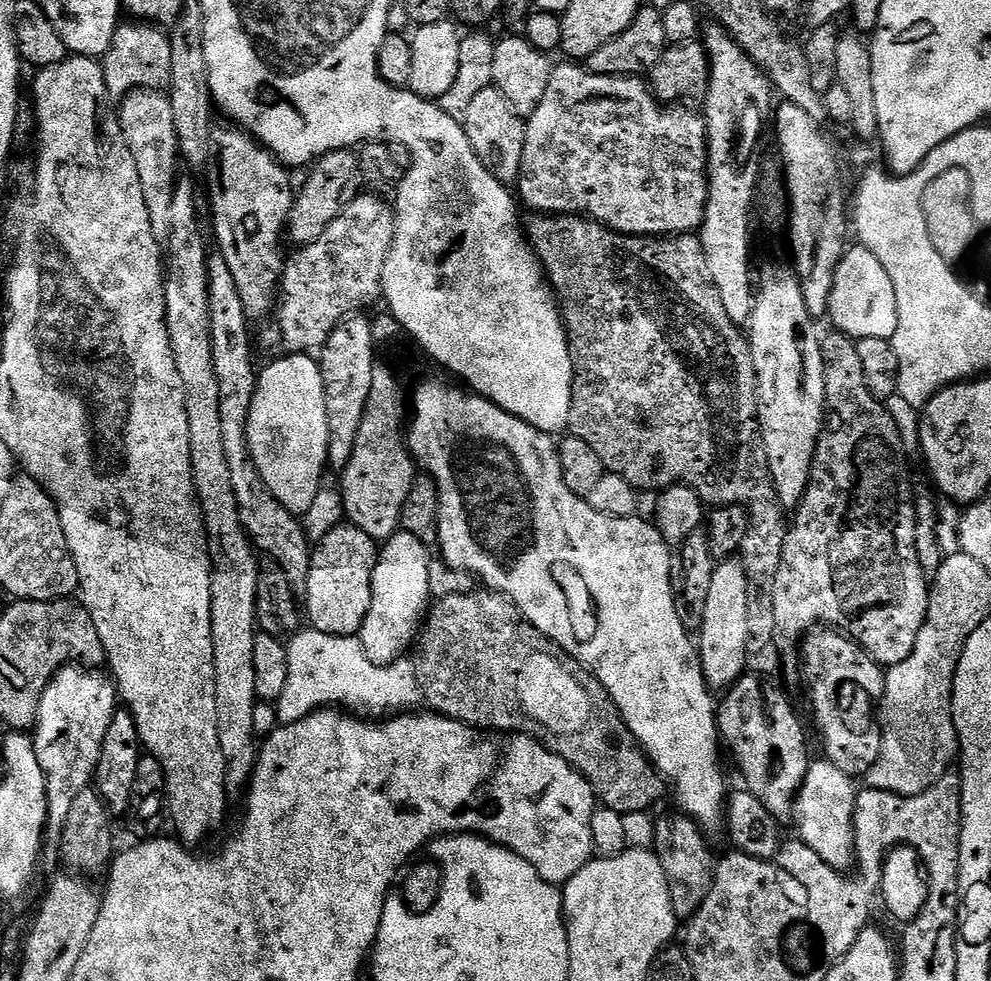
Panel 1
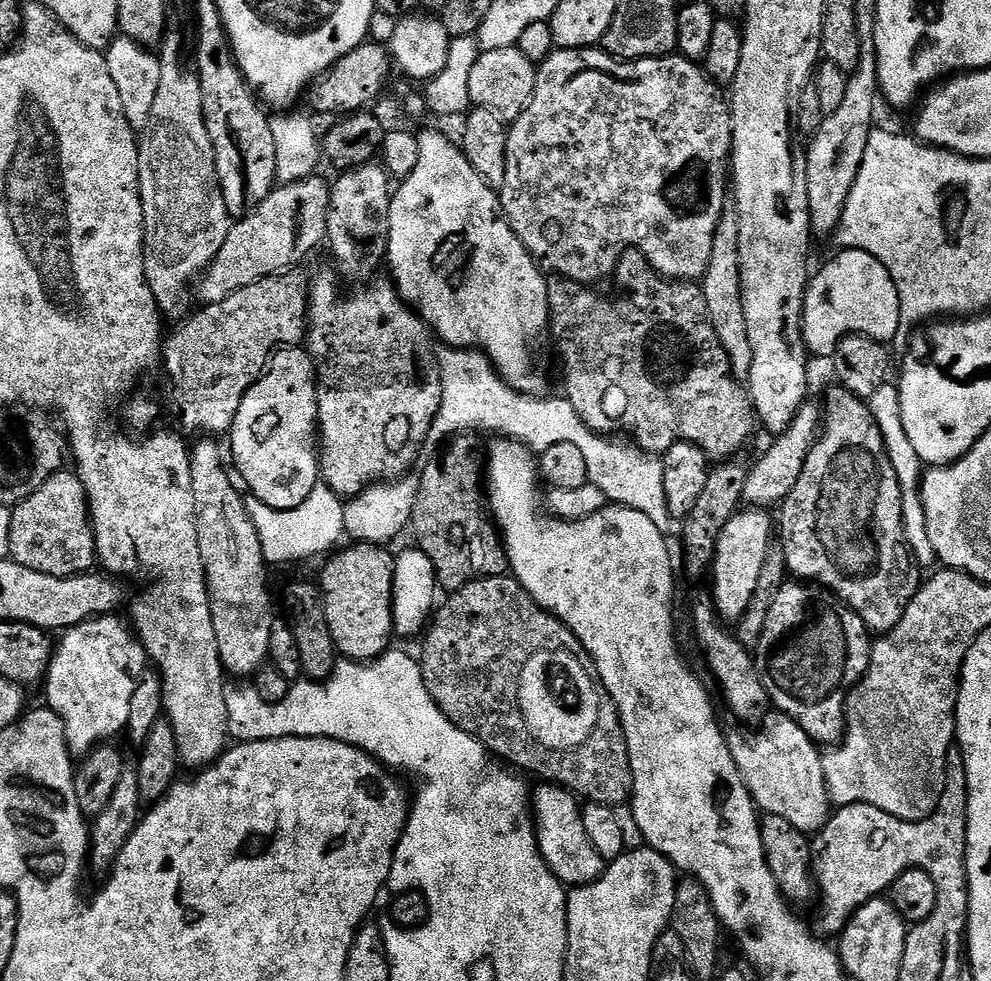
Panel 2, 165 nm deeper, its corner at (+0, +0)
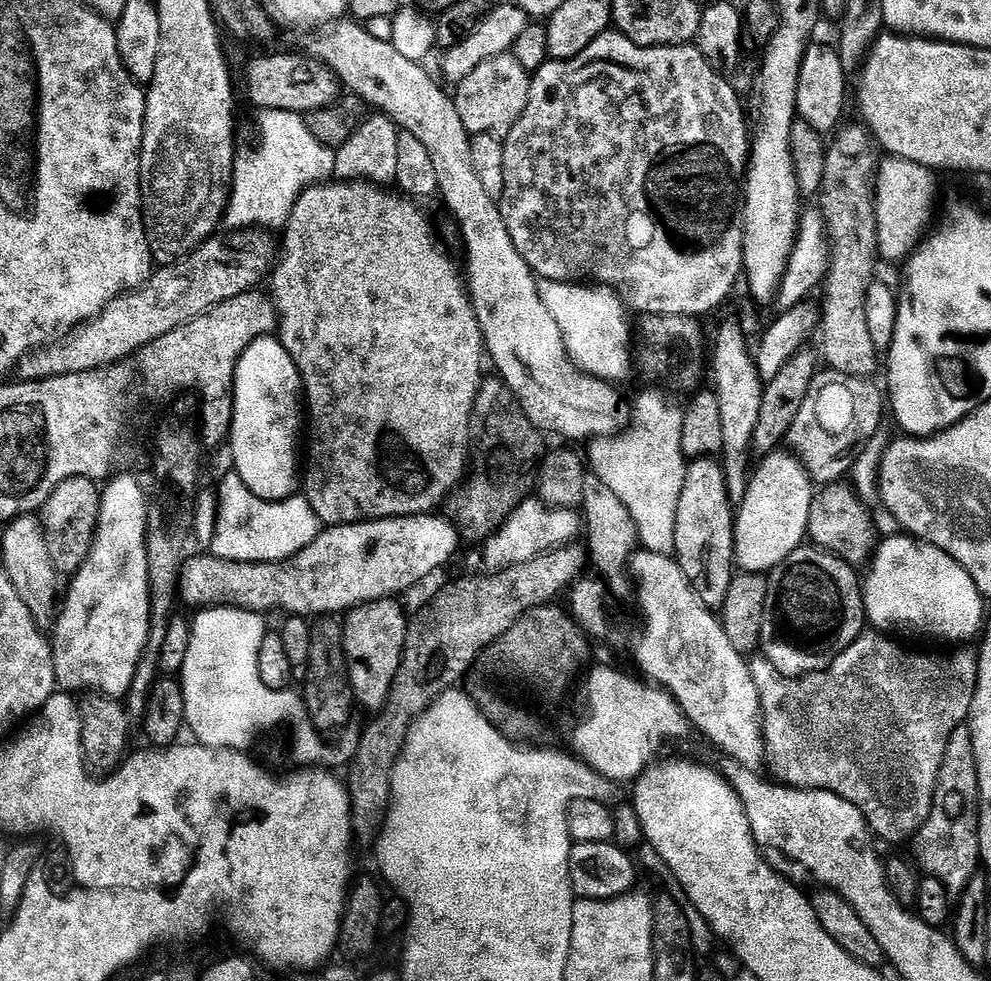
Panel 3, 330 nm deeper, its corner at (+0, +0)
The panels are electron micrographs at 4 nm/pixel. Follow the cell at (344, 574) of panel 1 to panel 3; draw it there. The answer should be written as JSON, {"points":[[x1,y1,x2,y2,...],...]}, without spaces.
{"points":[[396,598,372,600,359,608,351,609,343,617,344,661,348,667,348,684,357,705,379,710,384,707,392,689,394,674,402,662,402,650,408,633,409,617,400,609]]}

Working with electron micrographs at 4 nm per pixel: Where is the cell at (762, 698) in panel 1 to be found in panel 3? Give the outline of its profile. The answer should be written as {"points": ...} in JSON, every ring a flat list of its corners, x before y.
{"points":[[696,458,688,464,674,522,674,559,702,607,723,609,734,575,734,500,728,497,729,477,716,458]]}

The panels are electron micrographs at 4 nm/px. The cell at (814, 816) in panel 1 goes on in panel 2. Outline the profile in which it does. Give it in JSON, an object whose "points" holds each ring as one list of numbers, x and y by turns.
{"points":[[769,711,762,721,762,727,764,729,753,740,743,740,740,736,727,737,736,770,740,773,744,785,748,787,748,793,752,795,752,803,761,813,786,818,786,822,790,822,790,826,794,826,799,832,815,833,823,828,830,815,830,801,822,770,821,749,816,741,809,738,806,730,802,730,802,726,795,724,783,712]]}

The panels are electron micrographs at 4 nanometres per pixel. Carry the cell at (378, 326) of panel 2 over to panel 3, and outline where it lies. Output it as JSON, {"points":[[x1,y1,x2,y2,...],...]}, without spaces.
{"points":[[325,182,316,187,308,188,297,200,293,212,288,218,288,222,282,228,284,234,284,244,282,240,282,251,278,256,278,263,270,273,270,284,272,289,270,295,272,303,276,306,278,317,278,339,294,358,294,366,298,366,302,381,302,396,306,401,306,440,308,436,308,461,302,464,302,494,310,502,312,513,320,519,321,525,335,526,338,524,360,524,364,520,389,520,395,516,423,516,431,513,435,504,445,501,445,498,461,483,462,477,466,472,466,456,460,453,460,440,465,439,468,431,468,416,472,412,472,407,476,401,476,396,480,392,482,375,480,376,480,359,483,361,486,356,484,347,484,335,480,333,480,324,476,320,476,312,472,308,471,299,466,291,465,283,452,269,452,264,436,249,436,240,432,237,432,228,428,225,428,220,415,208,413,201,408,198,401,198,399,195,391,196,388,190,380,186,373,186,367,182]]}

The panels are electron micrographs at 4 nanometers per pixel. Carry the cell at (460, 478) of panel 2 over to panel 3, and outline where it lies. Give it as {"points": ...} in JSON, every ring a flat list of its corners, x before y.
{"points":[[499,378,485,379,480,385,480,392,468,416,467,443,472,443,472,456,470,452,470,467,466,472,466,479,451,493,447,501,447,515,455,525,459,539,479,545,493,536,500,527,508,521,510,515,523,500,533,495,540,461,546,455,544,448,545,433,534,427,530,418,520,408,516,395,504,385]]}

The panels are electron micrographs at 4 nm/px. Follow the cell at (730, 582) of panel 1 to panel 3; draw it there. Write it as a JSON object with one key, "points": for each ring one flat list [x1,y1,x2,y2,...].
{"points":[[787,451,769,452,759,463,756,473,755,468,751,473,752,481,744,492,744,501,741,504,739,501,734,512,734,564,741,573,767,574,787,560,791,552,797,552,802,547,814,495,814,484,808,472]]}

